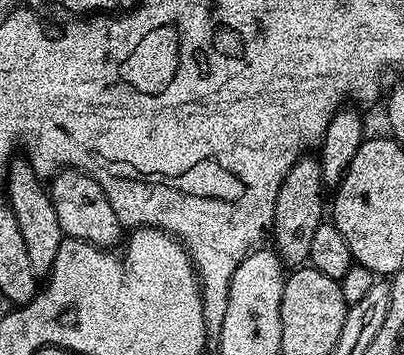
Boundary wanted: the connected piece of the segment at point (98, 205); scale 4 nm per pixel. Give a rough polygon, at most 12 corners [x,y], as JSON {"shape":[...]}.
{"shape":[[64,169],[50,180],[66,238],[104,249],[123,224],[92,175]]}

